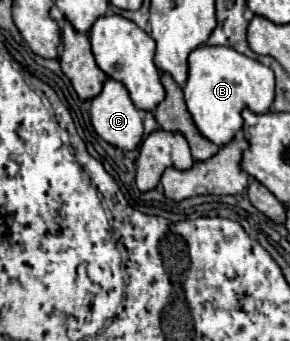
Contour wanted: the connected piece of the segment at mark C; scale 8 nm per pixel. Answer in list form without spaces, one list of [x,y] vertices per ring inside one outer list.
[[[107,80],[103,86],[103,92],[91,100],[91,124],[95,132],[109,144],[121,148],[121,150],[135,150],[143,138],[143,118],[139,110],[133,106],[127,88],[117,80]]]

